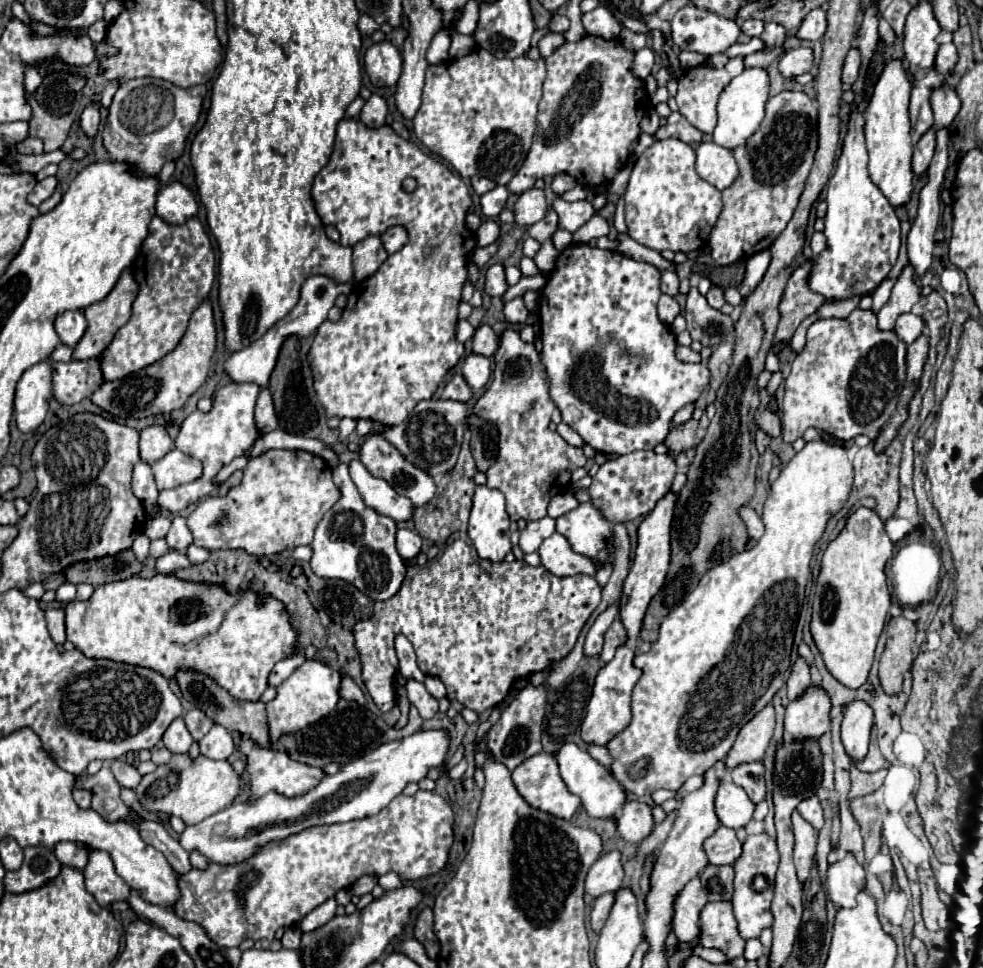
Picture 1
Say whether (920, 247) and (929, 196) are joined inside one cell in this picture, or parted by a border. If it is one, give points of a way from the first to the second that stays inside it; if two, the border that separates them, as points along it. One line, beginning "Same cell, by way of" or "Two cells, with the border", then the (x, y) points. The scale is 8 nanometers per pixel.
Same cell, by way of (916, 246), (922, 238), (928, 220)

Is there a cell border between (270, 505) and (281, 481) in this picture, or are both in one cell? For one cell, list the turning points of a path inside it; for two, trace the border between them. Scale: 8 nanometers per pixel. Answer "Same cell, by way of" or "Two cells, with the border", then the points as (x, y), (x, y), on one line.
Same cell, by way of (274, 489)

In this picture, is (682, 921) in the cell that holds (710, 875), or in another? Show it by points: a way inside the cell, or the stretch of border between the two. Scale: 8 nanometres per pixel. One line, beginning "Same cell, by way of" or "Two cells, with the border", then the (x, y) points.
Two cells, with the border (699, 875), (702, 887), (704, 888), (704, 893), (708, 894), (708, 901)

